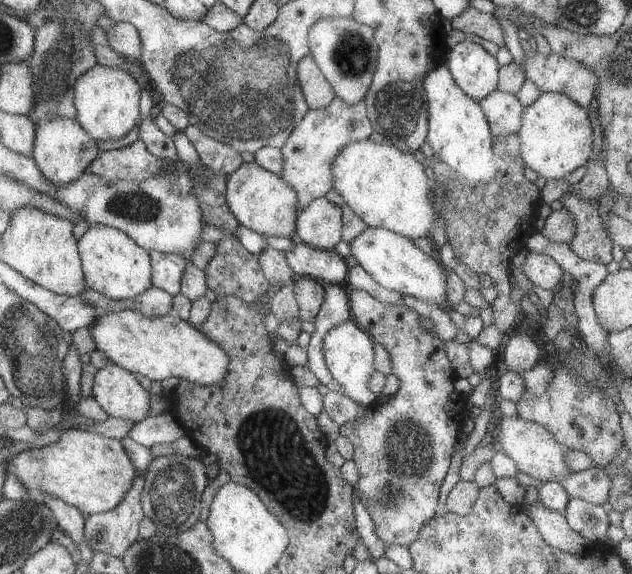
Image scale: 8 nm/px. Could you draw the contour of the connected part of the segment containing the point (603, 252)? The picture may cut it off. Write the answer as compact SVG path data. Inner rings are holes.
M567 194L558 201L575 222L575 235L569 244L571 252L579 260L601 265L611 262L611 249L614 245L600 222L597 204L593 200L583 200L577 194Z

